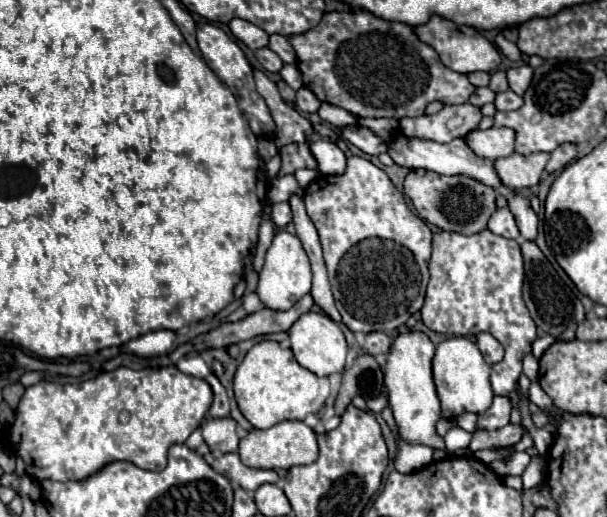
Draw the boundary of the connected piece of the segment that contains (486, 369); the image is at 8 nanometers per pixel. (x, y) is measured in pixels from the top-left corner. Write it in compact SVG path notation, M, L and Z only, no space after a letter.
M455 336L455 338L443 340L437 346L435 358L433 358L433 380L435 380L437 396L441 404L441 416L437 422L439 436L443 437L449 428L455 426L444 425L444 422L453 422L463 412L481 414L491 406L493 390L491 390L489 374L491 374L491 366L483 360L479 348L469 338Z

